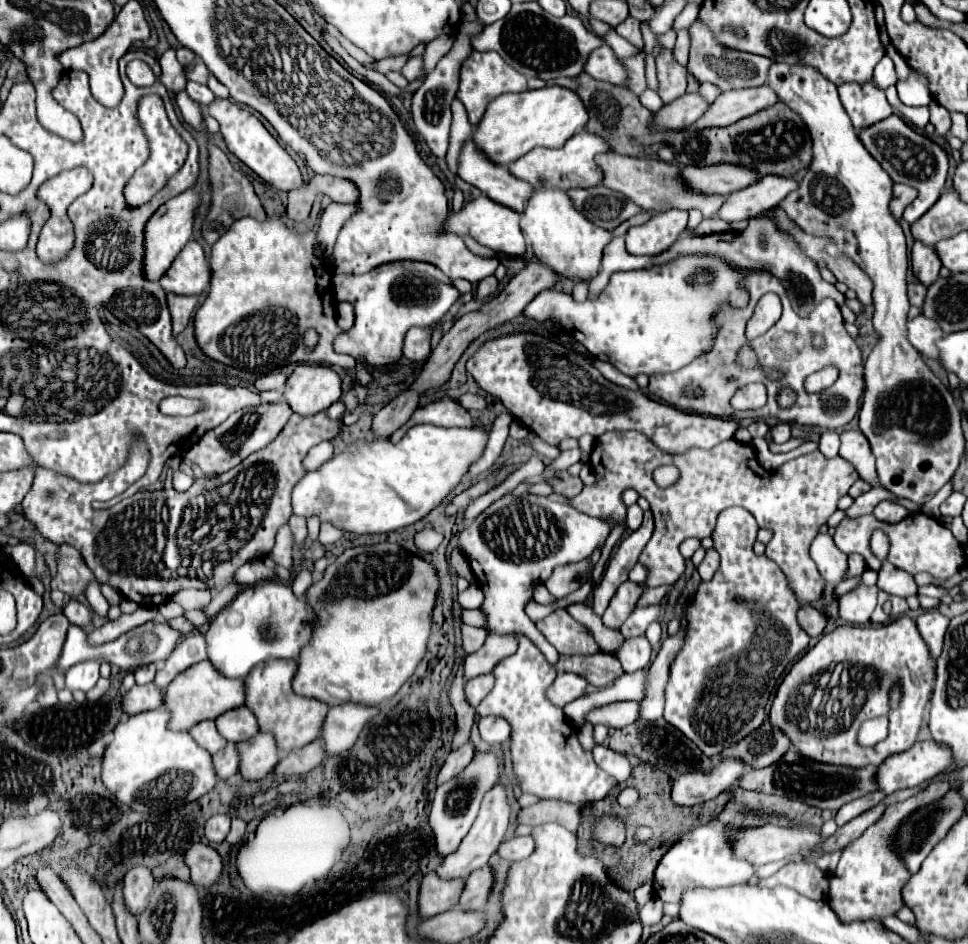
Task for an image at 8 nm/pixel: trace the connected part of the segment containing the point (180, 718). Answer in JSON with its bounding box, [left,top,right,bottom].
[164,660,244,730]

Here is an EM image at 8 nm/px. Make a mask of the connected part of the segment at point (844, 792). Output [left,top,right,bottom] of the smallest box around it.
[738,748,878,810]

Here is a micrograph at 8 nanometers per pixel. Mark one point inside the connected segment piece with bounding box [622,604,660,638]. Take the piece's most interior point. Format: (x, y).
(636, 624)

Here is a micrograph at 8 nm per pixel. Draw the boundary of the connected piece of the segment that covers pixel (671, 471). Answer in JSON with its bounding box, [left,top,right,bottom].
[654,466,678,486]

